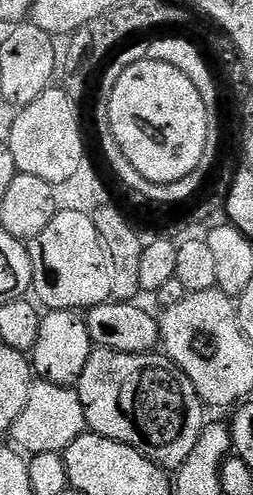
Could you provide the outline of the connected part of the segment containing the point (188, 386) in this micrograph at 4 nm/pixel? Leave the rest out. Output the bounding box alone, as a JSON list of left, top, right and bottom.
[78,348,206,471]

